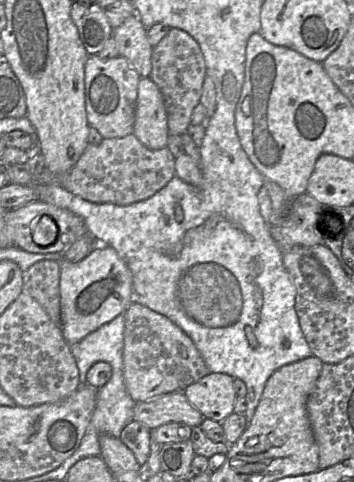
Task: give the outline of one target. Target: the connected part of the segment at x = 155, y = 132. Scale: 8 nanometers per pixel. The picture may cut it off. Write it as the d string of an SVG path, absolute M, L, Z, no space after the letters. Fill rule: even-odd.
M150 77L139 81L133 134L150 149L167 146L167 108L163 94Z

